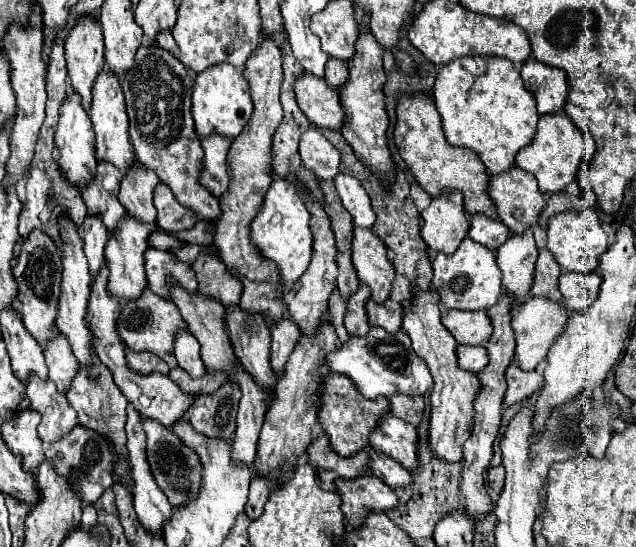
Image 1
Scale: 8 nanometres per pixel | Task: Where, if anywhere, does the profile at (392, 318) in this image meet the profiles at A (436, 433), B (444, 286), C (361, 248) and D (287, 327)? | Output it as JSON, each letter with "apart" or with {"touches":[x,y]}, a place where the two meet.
{"A":{"touches":[402,317]},"B":"apart","C":{"touches":[378,303]},"D":"apart"}

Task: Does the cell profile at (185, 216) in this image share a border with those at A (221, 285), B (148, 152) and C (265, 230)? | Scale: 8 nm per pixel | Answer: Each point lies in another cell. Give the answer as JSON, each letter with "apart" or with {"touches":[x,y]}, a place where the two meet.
{"A":"apart","B":{"touches":[178,201]},"C":"apart"}

